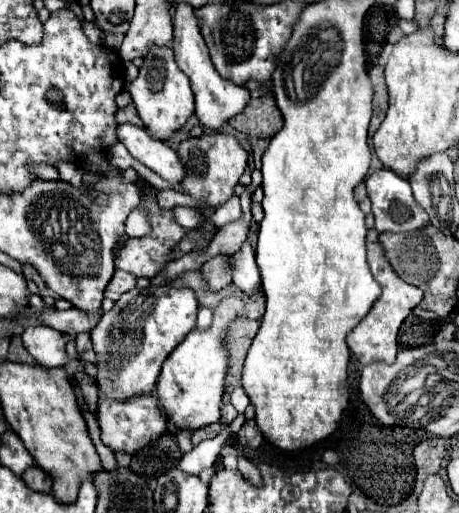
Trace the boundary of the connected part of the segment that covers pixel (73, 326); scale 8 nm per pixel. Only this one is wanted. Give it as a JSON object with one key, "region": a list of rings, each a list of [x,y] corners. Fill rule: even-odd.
{"region":[[[67,309],[67,311],[49,311],[49,313],[39,313],[39,317],[53,329],[57,329],[64,335],[75,336],[81,332],[89,332],[97,325],[99,315],[87,317],[85,313],[79,313],[77,309]]]}

